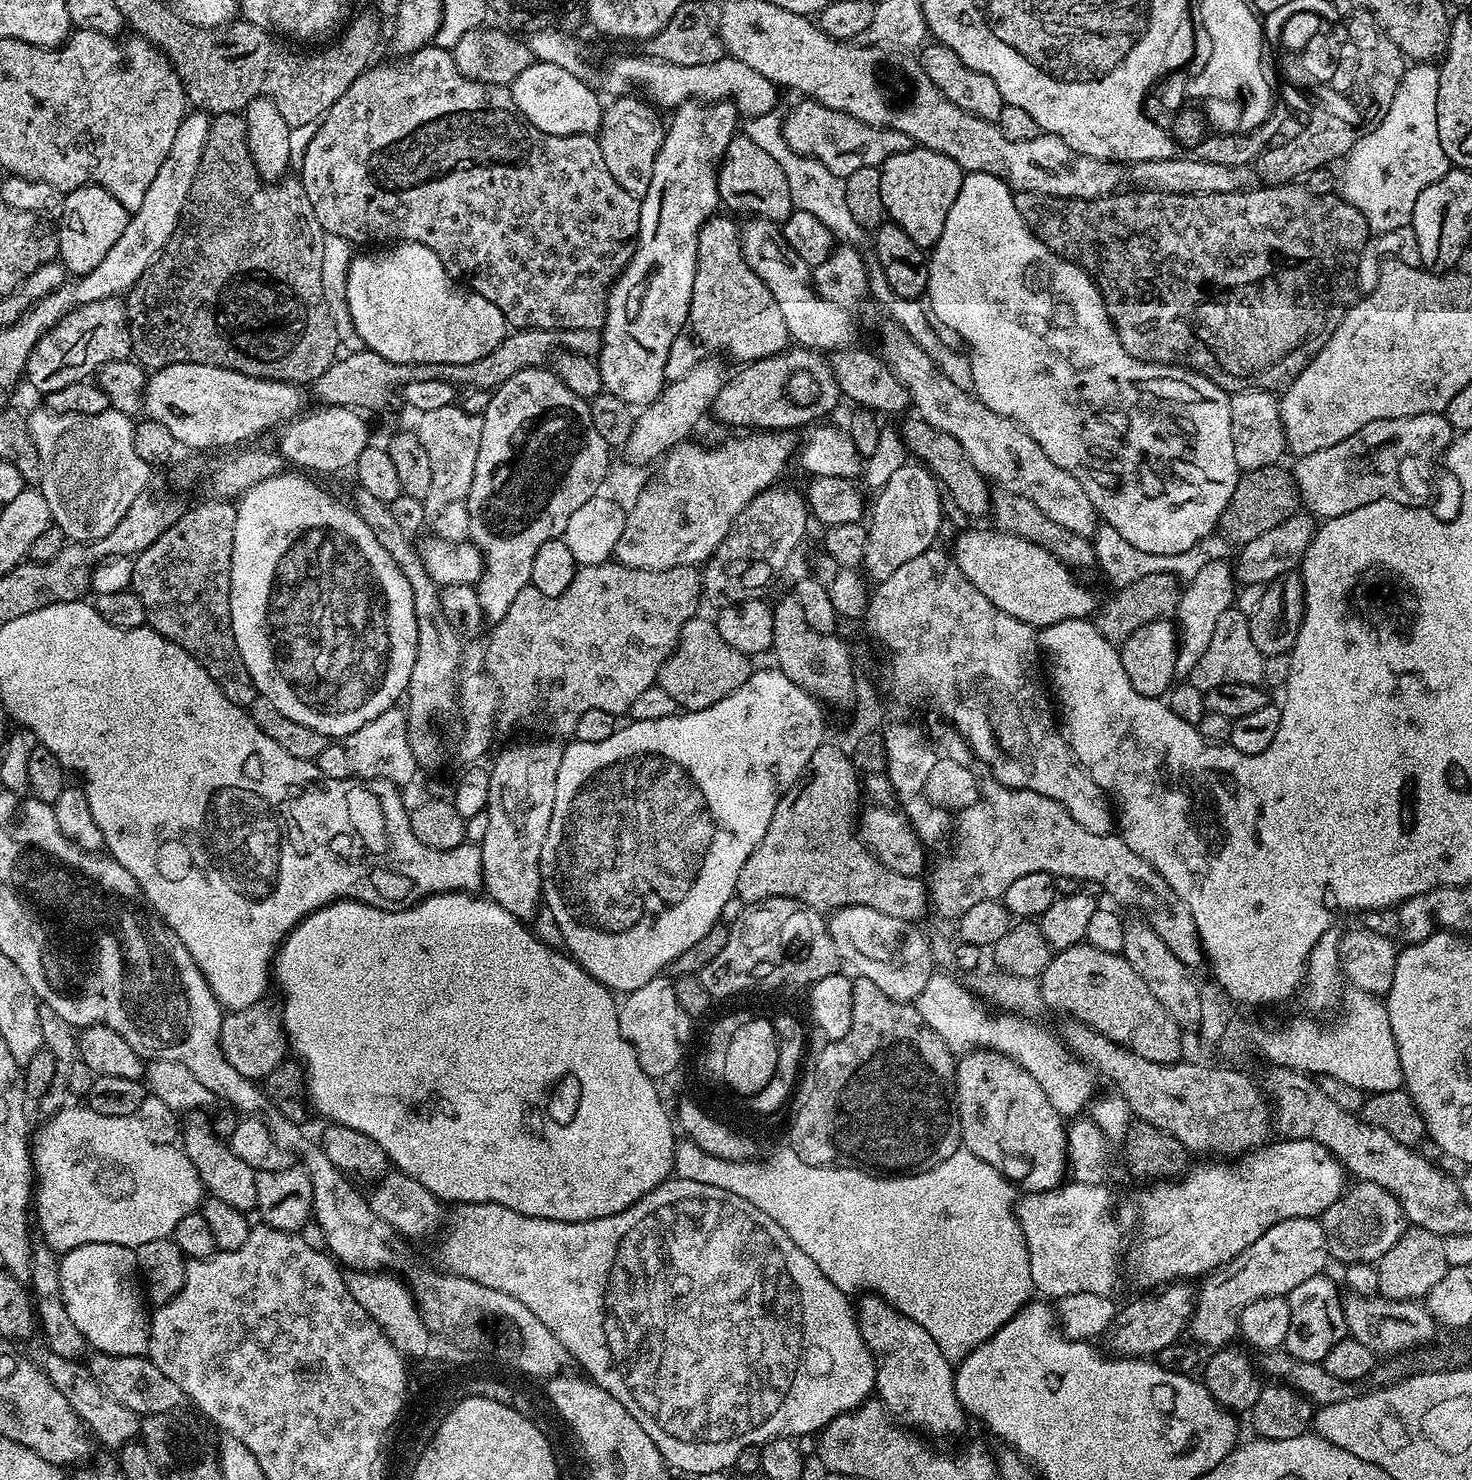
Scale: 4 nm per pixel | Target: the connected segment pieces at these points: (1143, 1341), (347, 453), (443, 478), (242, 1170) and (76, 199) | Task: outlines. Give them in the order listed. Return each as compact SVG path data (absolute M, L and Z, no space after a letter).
M1188 1282L1163 1285L1151 1294L1140 1294L1137 1300L1121 1307L1118 1322L1113 1323L1106 1333L1106 1341L1113 1353L1120 1358L1155 1358L1158 1350L1177 1343L1180 1336L1192 1323L1192 1313L1196 1310L1197 1289Z
M342 404L317 407L317 412L309 416L300 414L287 425L288 428L280 436L278 452L285 461L298 464L299 469L309 473L340 472L343 468L351 469L355 465L358 454L366 450L370 443L368 424L355 408L346 408Z
M454 403L441 406L438 410L419 413L418 419L420 421L414 424L414 431L418 434L418 438L422 438L422 446L427 451L430 467L434 473L430 481L430 494L424 496L423 502L425 509L435 514L450 502L467 501L470 482L474 482L474 462L478 462L478 442L482 434L484 417L480 414L468 413L459 403Z
M203 1111L187 1113L182 1124L182 1147L190 1162L194 1162L208 1196L227 1202L229 1206L234 1206L245 1214L255 1209L256 1169L246 1166L246 1162L242 1162L238 1154L234 1154L231 1143L216 1136L211 1119Z
M87 184L75 188L64 198L64 213L58 218L58 235L60 237L60 254L58 260L73 277L84 276L94 270L110 254L114 242L122 238L122 230L128 225L128 213L102 186Z

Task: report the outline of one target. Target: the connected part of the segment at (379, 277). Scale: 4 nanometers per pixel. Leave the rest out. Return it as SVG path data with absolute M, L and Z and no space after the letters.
M396 242L391 246L384 246L381 252L368 252L365 256L360 256L348 268L348 285L344 288L344 296L348 299L348 316L352 319L352 328L360 335L360 340L365 349L376 352L382 358L386 358L395 364L430 364L430 363L468 363L480 360L484 355L490 354L505 338L506 325L502 310L494 306L494 302L486 302L482 294L469 290L461 286L442 266L438 254L430 250L430 246L421 244L409 244L407 242Z

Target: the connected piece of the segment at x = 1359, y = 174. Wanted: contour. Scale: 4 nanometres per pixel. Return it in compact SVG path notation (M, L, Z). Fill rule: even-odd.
M1416 62L1405 67L1404 76L1398 82L1398 90L1394 94L1394 102L1390 102L1390 110L1381 120L1375 121L1373 132L1365 131L1354 142L1354 146L1343 157L1344 173L1340 176L1339 195L1343 196L1354 210L1366 218L1369 229L1379 234L1398 230L1411 225L1414 214L1414 202L1426 186L1438 182L1450 170L1446 154L1442 150L1442 142L1438 142L1438 78L1440 69L1424 62Z

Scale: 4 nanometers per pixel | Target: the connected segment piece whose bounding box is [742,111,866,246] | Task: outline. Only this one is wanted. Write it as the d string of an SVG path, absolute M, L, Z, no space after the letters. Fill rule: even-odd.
M770 111L761 116L751 117L745 123L748 124L745 128L743 125L743 135L748 136L750 142L762 146L762 150L766 150L766 154L770 154L770 158L774 158L774 162L782 166L786 174L786 182L790 182L793 209L806 214L814 214L818 222L822 222L832 231L837 241L847 242L852 246L859 245L861 243L859 240L866 236L866 229L858 226L858 222L854 222L854 217L850 215L850 210L846 207L844 177L830 174L830 170L826 170L826 166L822 166L822 162L815 160L813 156L803 156L795 152L786 142L781 117L779 115L776 117L776 115L775 111Z

